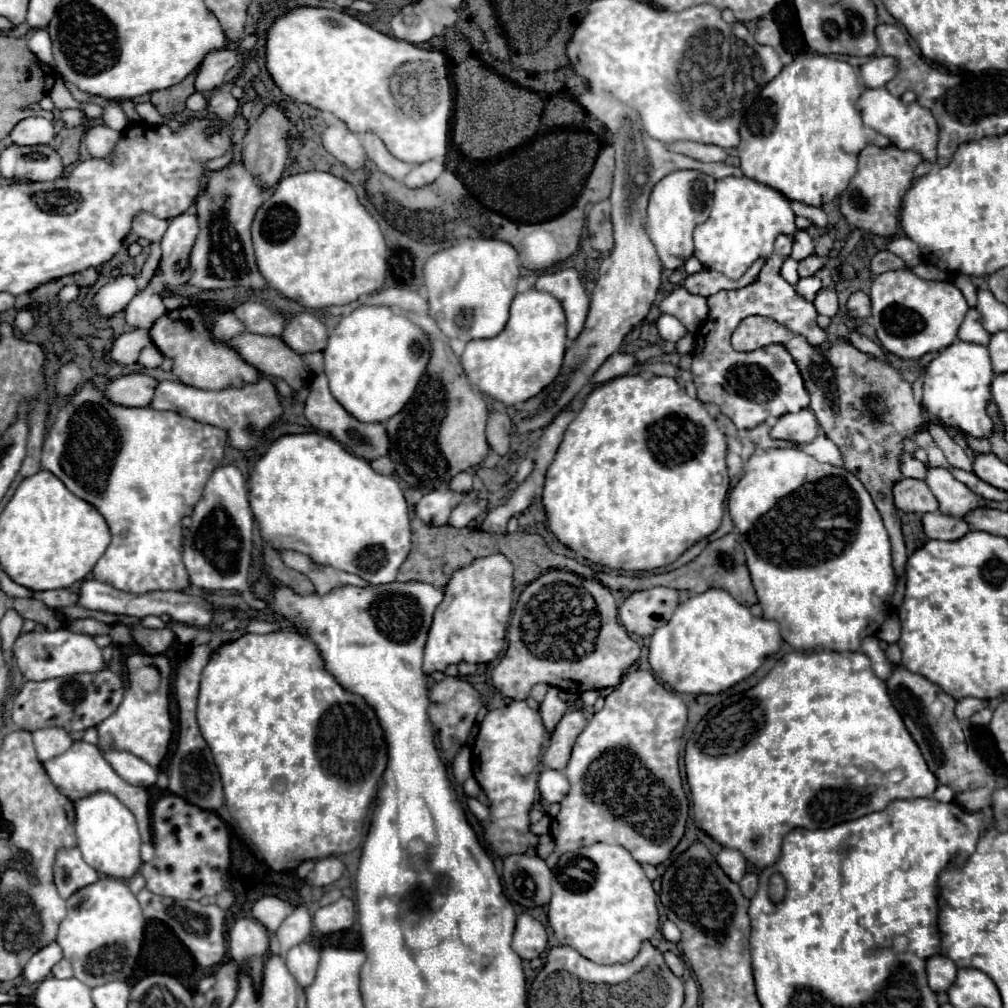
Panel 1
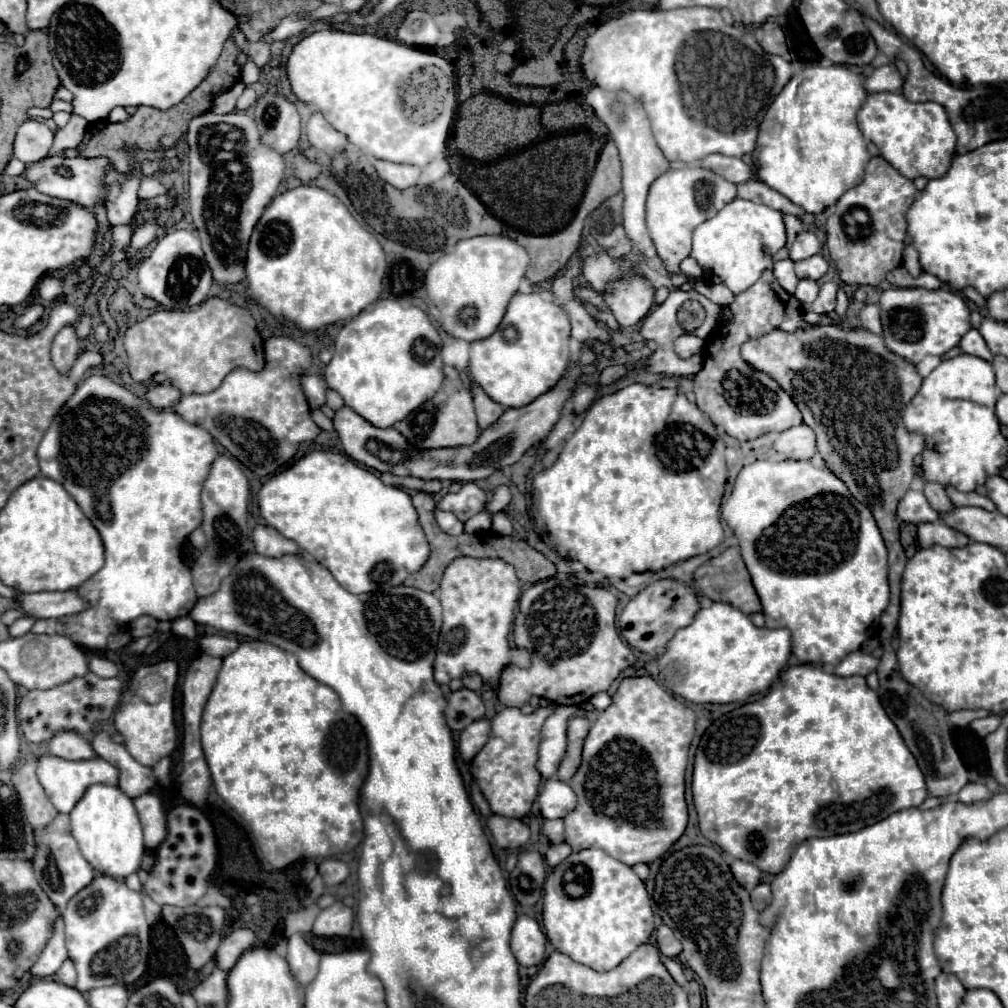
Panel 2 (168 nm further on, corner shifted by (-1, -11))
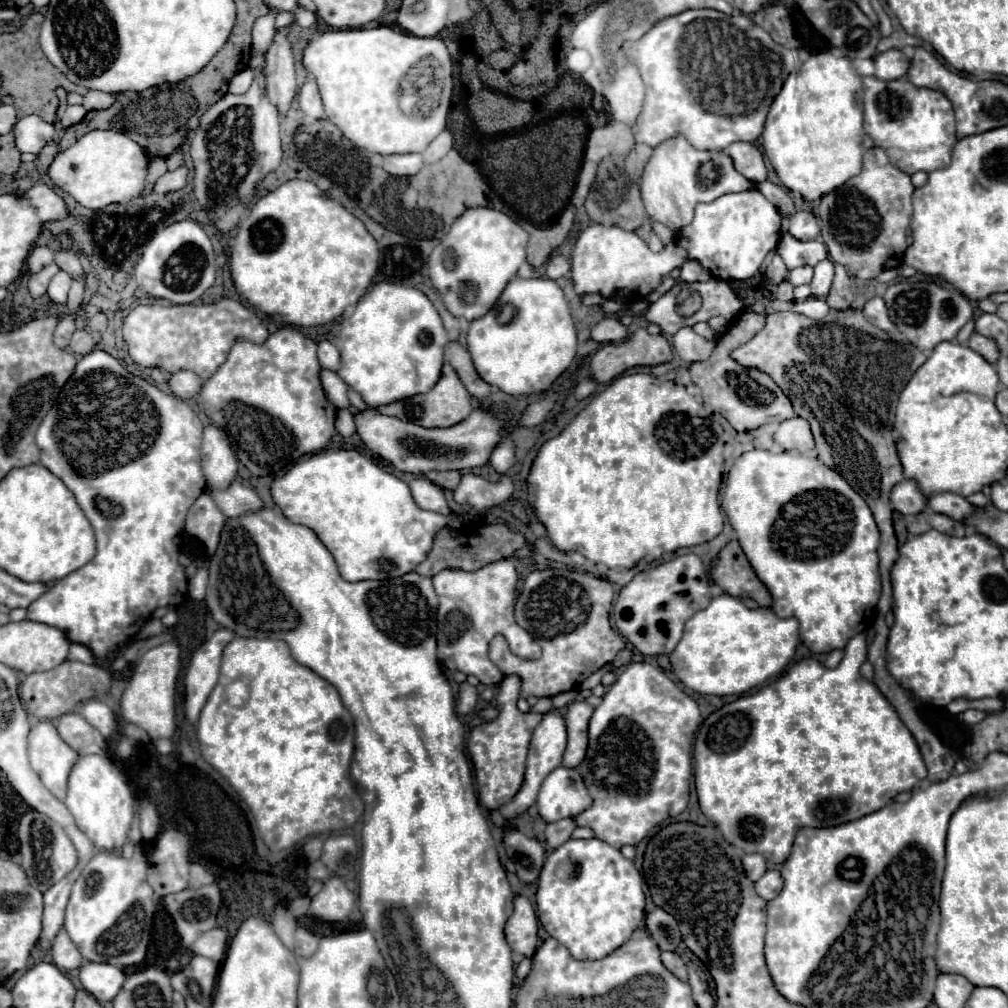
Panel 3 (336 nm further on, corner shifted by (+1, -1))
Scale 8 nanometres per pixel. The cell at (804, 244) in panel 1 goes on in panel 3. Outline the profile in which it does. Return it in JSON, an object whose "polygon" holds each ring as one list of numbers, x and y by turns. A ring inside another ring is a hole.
{"polygon":[[795,212,791,216,789,224,789,234,795,236,797,240,815,240,819,236,819,224,813,212]]}

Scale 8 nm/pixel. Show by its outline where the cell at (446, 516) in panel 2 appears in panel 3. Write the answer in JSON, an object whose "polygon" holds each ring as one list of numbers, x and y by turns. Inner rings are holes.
{"polygon":[[425,476,411,480,409,488,411,488,413,500,417,502,419,508,439,512,439,514,445,514,445,516,451,514,451,508,447,504,445,496,443,496,443,490,437,484,433,484,431,480,427,480]]}

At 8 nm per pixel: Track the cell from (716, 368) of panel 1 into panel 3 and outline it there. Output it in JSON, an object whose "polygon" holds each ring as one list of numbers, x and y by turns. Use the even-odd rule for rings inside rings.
{"polygon":[[743,312,739,318,733,320,727,334,723,334,721,342,713,350,711,358,705,362,693,362,691,364,691,378,693,382,703,390,703,402,713,408,713,412,719,412,737,432,755,430,763,426,765,422,773,420,787,420,793,418,795,412,791,408,789,398,783,394,783,390,773,382,771,376,765,372,759,372,757,368,745,368,737,364,729,354,737,346,751,340,753,332,759,332,765,326,765,316,755,312]]}

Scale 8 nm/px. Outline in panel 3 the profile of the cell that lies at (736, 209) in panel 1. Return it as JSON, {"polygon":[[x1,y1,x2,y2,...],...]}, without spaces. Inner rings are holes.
{"polygon":[[747,190,725,194,707,204,697,204,693,222,677,232,677,244,687,250,691,260,699,260,711,276,733,282,751,278,761,266,765,254,777,246,779,236,779,210,759,190]]}

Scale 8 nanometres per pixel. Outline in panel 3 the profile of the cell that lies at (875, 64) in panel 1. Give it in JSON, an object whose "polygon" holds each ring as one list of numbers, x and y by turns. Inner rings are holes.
{"polygon":[[893,48,893,50,887,50,883,54,877,54,873,58,875,62,875,76,881,78,881,80,897,80,897,78,903,78,909,70,909,58]]}

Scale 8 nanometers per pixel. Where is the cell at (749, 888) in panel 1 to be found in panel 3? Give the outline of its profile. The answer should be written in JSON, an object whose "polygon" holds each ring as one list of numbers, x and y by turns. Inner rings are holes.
{"polygon":[[767,870,765,876,761,876,755,882,757,894,761,898,765,898,765,900,773,900,781,892,781,886,783,886,783,878,781,878,781,872,779,870]]}

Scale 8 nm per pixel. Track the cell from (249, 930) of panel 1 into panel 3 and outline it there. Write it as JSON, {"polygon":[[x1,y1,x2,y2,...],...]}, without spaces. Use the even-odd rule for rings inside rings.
{"polygon":[[213,928,213,930,201,934,191,950,193,950,193,954,221,962,225,956,225,950,227,950,227,930]]}

